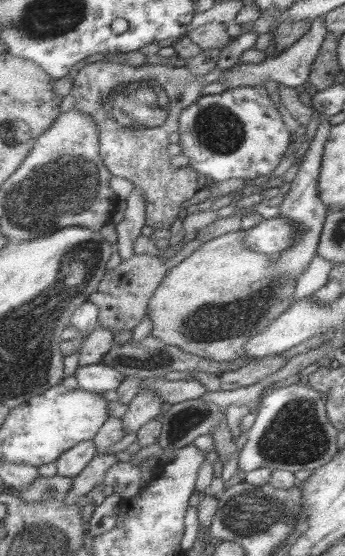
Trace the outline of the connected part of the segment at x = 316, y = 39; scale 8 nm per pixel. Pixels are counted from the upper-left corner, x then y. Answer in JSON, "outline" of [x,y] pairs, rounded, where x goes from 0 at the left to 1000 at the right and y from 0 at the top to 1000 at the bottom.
{"outline":[[[930,29],[913,32],[896,43],[896,54],[884,56],[878,65],[870,65],[843,83],[829,86],[820,95],[797,103],[774,101],[768,106],[745,115],[710,113],[684,117],[670,128],[646,131],[641,144],[652,153],[652,160],[675,160],[693,155],[733,156],[759,153],[771,144],[794,144],[806,153],[826,156],[861,156],[890,149],[896,129],[901,129],[901,112],[913,104],[913,97],[925,94],[925,86],[942,63],[951,56],[936,47],[936,32]]]}

